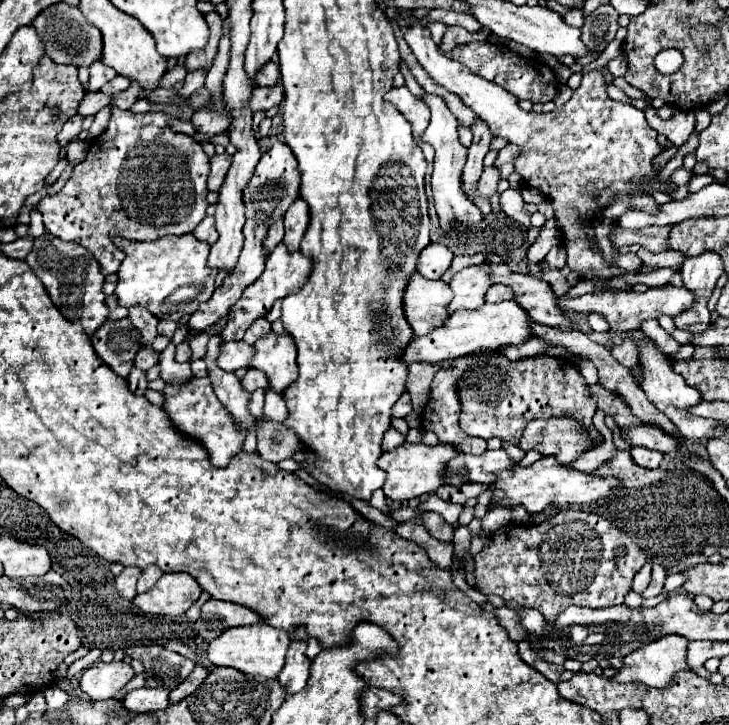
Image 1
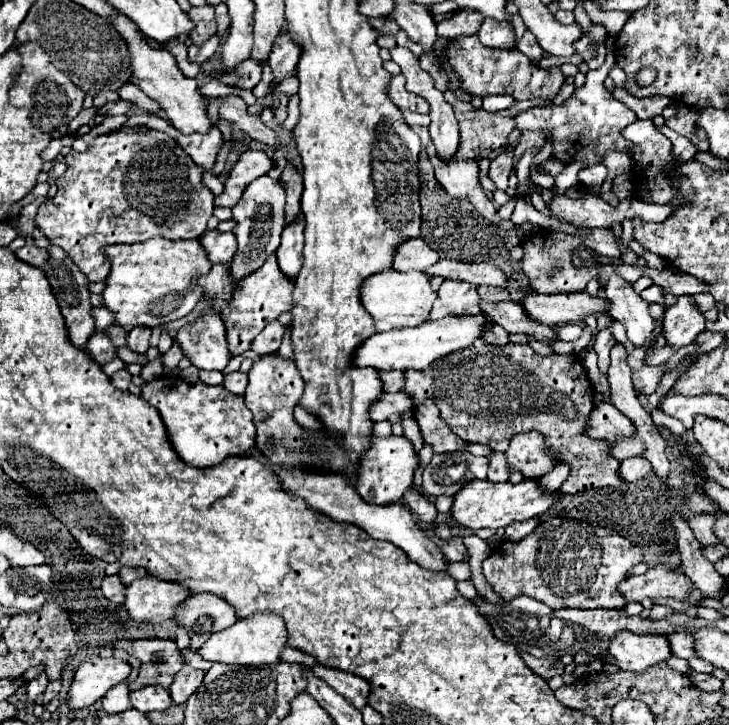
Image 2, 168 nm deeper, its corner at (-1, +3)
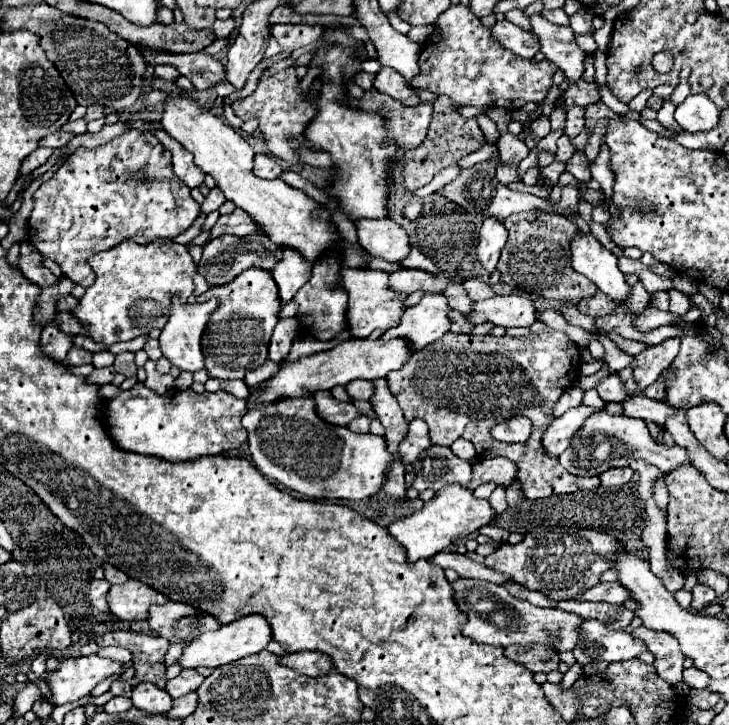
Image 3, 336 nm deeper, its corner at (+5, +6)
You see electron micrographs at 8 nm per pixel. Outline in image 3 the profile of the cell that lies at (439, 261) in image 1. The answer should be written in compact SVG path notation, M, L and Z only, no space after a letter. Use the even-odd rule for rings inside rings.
M360 220L358 240L366 252L390 264L400 264L410 254L410 238L394 220Z

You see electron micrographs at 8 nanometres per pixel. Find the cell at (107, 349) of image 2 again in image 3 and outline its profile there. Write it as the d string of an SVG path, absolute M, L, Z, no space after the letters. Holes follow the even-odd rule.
M72 348L66 356L66 364L70 366L82 366L82 364L90 364L92 362L92 352L88 350L82 350L82 348Z

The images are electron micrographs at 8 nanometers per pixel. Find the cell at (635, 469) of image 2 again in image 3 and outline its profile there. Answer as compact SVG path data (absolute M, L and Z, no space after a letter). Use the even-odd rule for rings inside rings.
M624 466L624 468L612 468L612 470L606 470L604 474L600 474L600 480L602 480L602 486L604 488L614 488L614 486L622 486L626 484L628 480L632 480L636 472L630 468L630 466Z

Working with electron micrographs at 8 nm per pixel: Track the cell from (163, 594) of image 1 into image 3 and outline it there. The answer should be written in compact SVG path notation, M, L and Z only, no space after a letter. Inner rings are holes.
M128 580L126 584L112 586L108 592L110 612L120 620L146 620L152 604L164 604L168 596L140 584L140 580Z

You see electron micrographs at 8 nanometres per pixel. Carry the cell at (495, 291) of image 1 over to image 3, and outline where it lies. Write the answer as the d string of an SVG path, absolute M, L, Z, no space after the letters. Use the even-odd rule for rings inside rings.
M468 278L466 282L464 282L464 288L466 288L466 292L468 292L468 296L472 296L472 300L486 300L486 298L492 298L496 292L486 284L486 282L482 282L482 280L478 280L478 278Z

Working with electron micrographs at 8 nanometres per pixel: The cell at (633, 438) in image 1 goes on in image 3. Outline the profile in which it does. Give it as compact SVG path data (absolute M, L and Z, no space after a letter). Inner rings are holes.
M582 404L582 406L570 408L566 414L562 414L560 418L556 418L548 426L548 430L544 432L544 436L542 436L544 448L552 456L560 456L560 452L564 452L570 446L570 442L576 436L576 432L584 426L586 418L590 418L594 412L598 412L598 410Z

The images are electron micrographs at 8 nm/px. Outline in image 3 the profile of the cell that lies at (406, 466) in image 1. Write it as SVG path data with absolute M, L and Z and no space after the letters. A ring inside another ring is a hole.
M264 380L262 384L258 384L258 386L254 386L252 390L250 390L250 394L248 394L248 398L246 398L246 402L248 402L248 412L244 414L244 418L242 418L242 426L248 430L248 444L250 444L250 454L252 454L252 460L254 460L254 464L256 464L256 468L266 476L266 478L272 478L272 480L276 480L276 482L280 482L282 486L286 486L288 490L294 490L294 492L298 492L298 494L302 494L302 496L308 496L308 498L328 498L328 500L364 500L364 498L370 498L370 496L374 496L376 492L380 492L382 488L384 488L384 484L386 484L386 480L388 480L388 470L390 470L390 464L392 464L392 454L388 452L388 448L386 448L386 438L384 436L374 436L374 434L356 434L356 432L350 432L348 428L344 428L344 426L332 426L332 424L328 424L328 422L324 422L322 418L318 418L316 416L316 412L314 412L314 400L312 400L312 396L296 396L296 398L280 398L280 400L276 400L276 402L270 402L270 404L264 404L264 402L258 402L256 398L260 398L262 396L262 392L264 392L264 384L268 384L268 380Z

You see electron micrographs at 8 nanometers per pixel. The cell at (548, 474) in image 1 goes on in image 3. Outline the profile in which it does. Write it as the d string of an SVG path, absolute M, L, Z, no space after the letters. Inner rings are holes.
M448 484L430 502L424 502L422 510L414 512L408 518L402 518L388 526L390 536L394 536L408 552L408 562L418 558L432 558L432 554L446 550L454 540L460 540L472 532L478 532L482 526L488 526L494 518L494 508L488 500L480 500L474 492L462 484Z

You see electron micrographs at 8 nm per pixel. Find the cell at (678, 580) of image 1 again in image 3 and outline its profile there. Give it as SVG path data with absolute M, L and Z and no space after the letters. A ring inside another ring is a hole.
M646 626L634 628L630 634L644 640L648 650L656 656L654 668L660 678L666 678L666 682L672 686L683 682L684 654L680 652L680 644L672 634L650 630Z

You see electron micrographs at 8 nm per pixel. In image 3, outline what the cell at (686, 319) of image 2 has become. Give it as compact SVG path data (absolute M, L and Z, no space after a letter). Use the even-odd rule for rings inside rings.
M666 338L660 344L646 348L634 358L632 368L640 390L648 388L664 372L664 368L668 368L674 362L678 348L680 348L680 338Z

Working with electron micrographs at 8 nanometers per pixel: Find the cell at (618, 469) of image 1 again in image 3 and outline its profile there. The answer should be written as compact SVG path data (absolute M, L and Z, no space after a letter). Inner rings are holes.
M544 328L538 334L530 336L474 336L474 334L454 334L446 332L440 340L424 346L422 350L414 352L412 360L386 376L390 392L396 396L404 416L408 420L412 418L424 418L430 436L434 444L450 446L456 438L466 438L474 444L478 456L482 456L482 450L488 450L490 456L510 456L510 460L516 460L518 464L518 476L516 480L522 484L524 496L534 498L548 498L556 494L570 494L578 490L592 490L600 486L600 476L582 478L570 474L566 468L562 468L560 460L556 456L550 456L546 448L542 446L544 430L554 420L552 408L558 402L558 396L564 394L564 390L572 388L580 378L580 348L564 334L552 328ZM514 416L526 416L532 422L532 434L526 442L518 444L506 444L492 438L494 424L506 422Z

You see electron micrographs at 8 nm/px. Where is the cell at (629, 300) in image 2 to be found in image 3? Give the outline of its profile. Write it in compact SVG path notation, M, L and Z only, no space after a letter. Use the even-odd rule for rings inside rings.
M578 234L572 240L572 268L590 278L608 300L622 304L630 298L630 286L618 268L618 258L592 234Z

